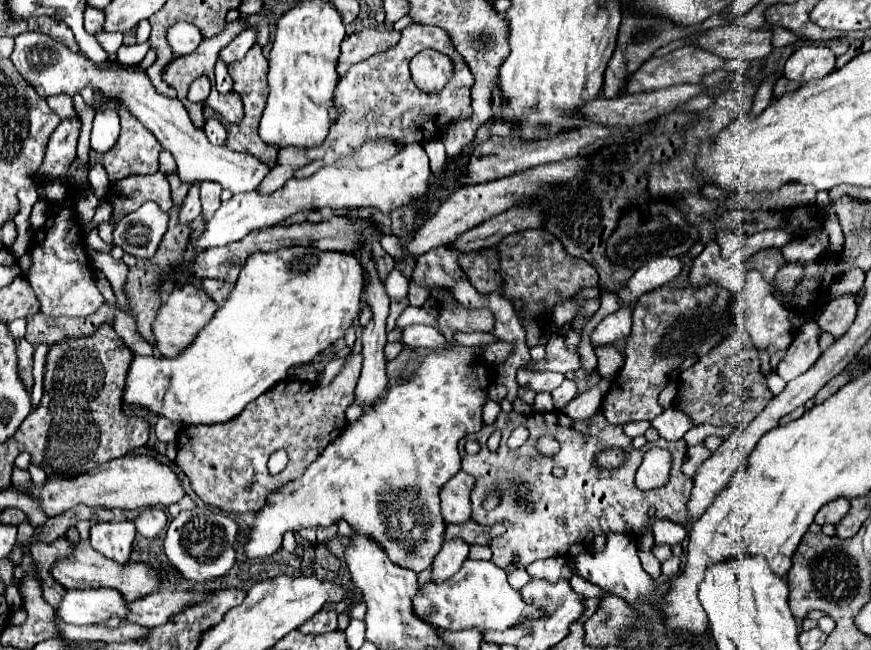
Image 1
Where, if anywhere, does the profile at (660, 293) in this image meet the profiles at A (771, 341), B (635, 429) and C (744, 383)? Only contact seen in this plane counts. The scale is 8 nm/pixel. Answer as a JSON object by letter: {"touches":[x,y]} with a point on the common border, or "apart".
{"A":{"touches":[732,313]},"B":{"touches":[637,421]},"C":{"touches":[719,342]}}

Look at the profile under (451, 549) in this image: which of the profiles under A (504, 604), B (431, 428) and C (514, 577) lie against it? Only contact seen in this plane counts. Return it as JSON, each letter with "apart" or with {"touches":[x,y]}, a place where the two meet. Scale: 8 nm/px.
{"A":{"touches":[452,575]},"B":{"touches":[437,553]},"C":"apart"}

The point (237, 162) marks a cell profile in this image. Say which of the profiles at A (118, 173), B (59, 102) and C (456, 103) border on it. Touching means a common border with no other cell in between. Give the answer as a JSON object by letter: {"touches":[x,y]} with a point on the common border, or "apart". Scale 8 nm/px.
{"A":{"touches":[143,125]},"B":{"touches":[59,94]},"C":{"touches":[263,178]}}

